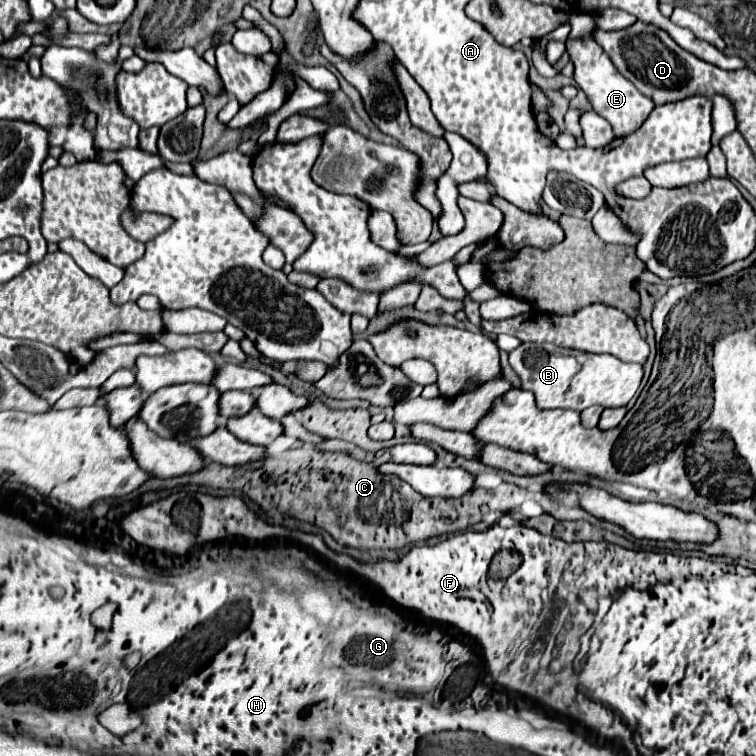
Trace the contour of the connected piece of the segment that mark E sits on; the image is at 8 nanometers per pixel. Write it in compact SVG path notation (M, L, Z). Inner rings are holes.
M589 38L568 39L566 51L573 62L575 72L575 82L579 88L589 96L595 112L599 112L609 124L613 126L615 136L623 138L641 128L641 124L649 118L649 112L653 112L655 102L641 94L633 82L629 82L623 74L617 72L609 56L600 45L589 45Z

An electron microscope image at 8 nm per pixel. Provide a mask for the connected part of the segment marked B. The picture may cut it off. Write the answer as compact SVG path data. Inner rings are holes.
M521 342L509 352L509 364L517 372L521 388L535 394L535 402L541 410L569 408L581 412L593 404L601 404L603 408L627 406L643 378L641 364L627 364L611 354L589 354L555 344Z

